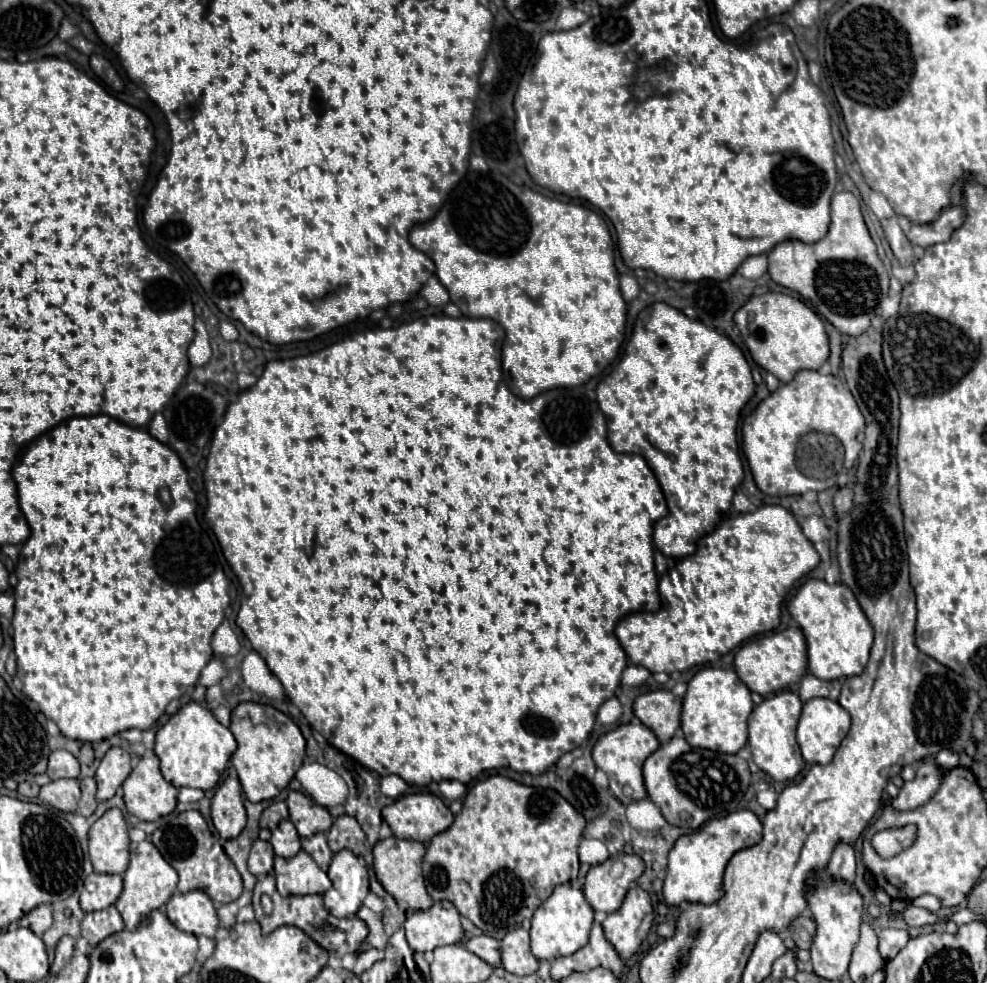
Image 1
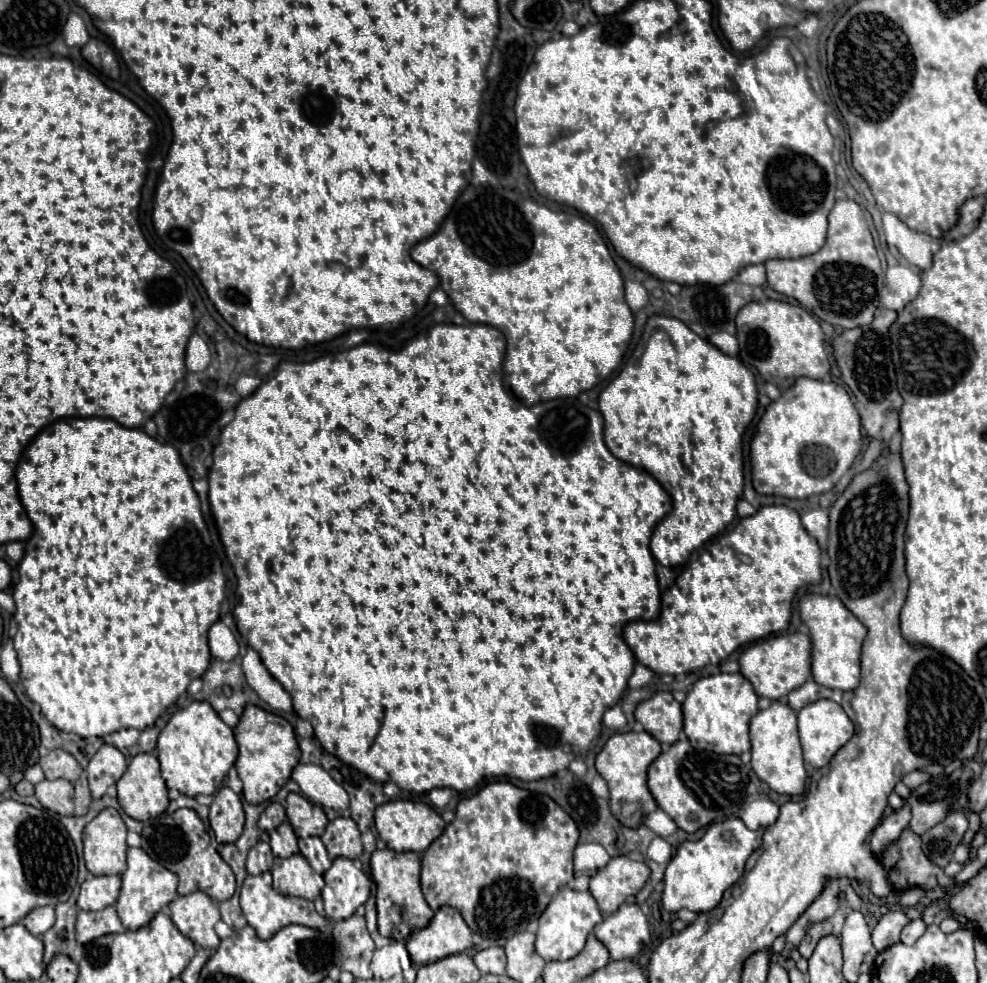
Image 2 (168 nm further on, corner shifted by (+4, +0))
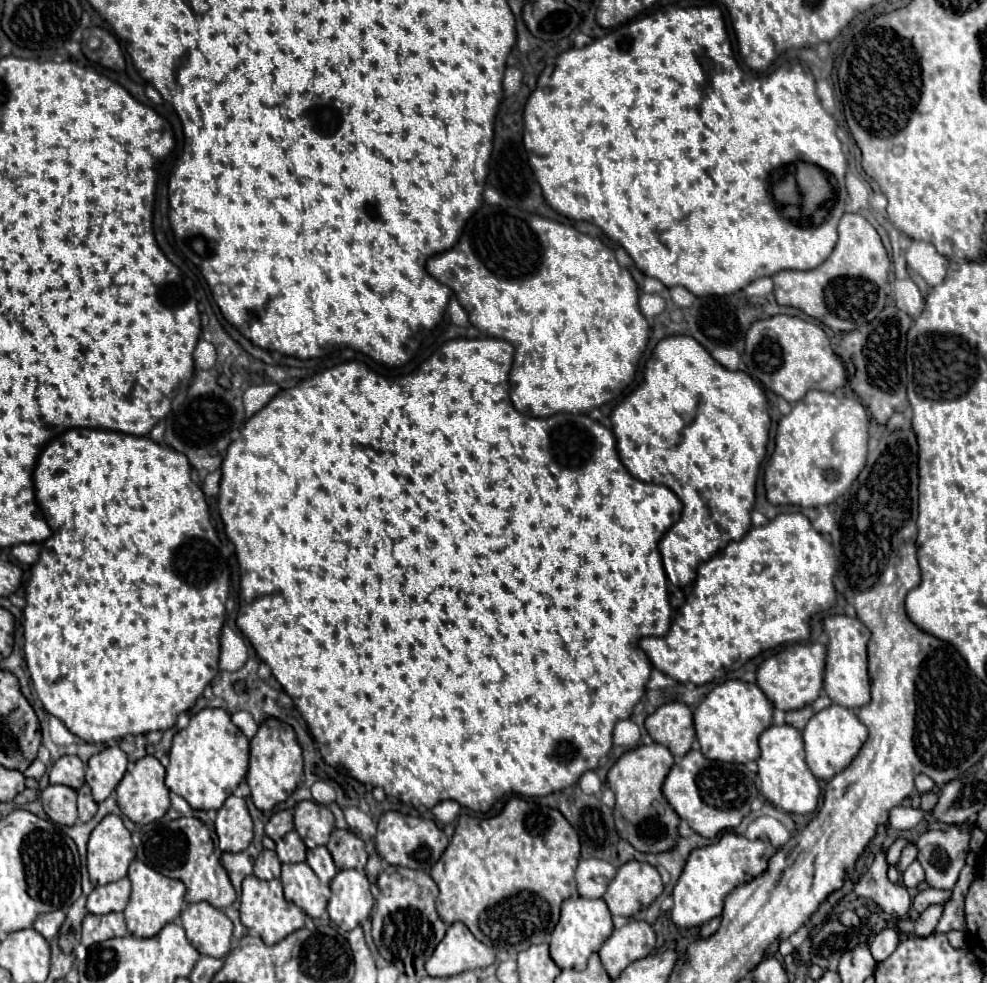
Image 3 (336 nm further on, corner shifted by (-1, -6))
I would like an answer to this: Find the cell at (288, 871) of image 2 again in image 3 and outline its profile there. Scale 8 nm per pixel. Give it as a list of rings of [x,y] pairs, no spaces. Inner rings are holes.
[[[307,863],[283,865],[281,883],[285,899],[303,909],[311,919],[317,919],[325,913],[331,891],[327,885],[321,885],[321,881]]]

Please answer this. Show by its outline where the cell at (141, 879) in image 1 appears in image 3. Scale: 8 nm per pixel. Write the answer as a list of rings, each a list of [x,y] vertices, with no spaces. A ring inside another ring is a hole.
[[[133,861],[129,867],[129,875],[131,879],[131,899],[127,903],[125,909],[125,921],[127,921],[127,929],[131,935],[135,937],[153,937],[157,935],[167,923],[175,921],[183,907],[185,907],[185,885],[177,879],[169,879],[163,877],[161,873],[149,869],[145,863],[141,861]]]

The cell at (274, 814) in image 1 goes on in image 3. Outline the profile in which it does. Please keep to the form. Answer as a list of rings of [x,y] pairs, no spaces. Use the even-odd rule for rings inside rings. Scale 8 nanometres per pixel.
[[[277,811],[277,813],[273,813],[269,823],[265,825],[265,833],[273,841],[279,841],[289,831],[293,831],[293,813],[291,811]]]

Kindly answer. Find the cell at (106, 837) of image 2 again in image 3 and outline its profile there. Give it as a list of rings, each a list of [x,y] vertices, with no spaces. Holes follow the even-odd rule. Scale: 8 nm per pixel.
[[[105,815],[93,829],[87,847],[87,869],[93,885],[107,885],[127,875],[135,849],[121,817]]]

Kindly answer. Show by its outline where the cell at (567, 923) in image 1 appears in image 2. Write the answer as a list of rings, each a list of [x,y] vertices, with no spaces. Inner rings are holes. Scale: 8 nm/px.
[[[562,887],[550,899],[548,907],[540,915],[540,927],[538,927],[538,933],[536,933],[536,953],[544,961],[554,961],[554,959],[566,961],[566,959],[572,959],[572,957],[576,957],[582,951],[588,933],[600,921],[602,921],[600,909],[596,907],[596,901],[592,899],[590,893],[580,893],[580,891],[574,891],[570,887]]]

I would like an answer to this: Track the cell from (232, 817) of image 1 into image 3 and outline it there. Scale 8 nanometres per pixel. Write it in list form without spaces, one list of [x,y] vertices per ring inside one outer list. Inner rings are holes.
[[[231,795],[217,811],[215,831],[219,835],[221,851],[239,853],[249,847],[253,839],[253,821],[243,799]]]

